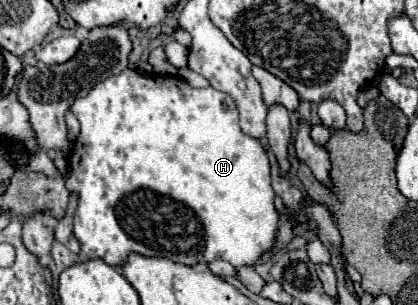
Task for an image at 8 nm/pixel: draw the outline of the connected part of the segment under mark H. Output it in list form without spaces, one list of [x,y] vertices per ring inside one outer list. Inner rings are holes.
[[[126,68],[122,74],[106,78],[104,82],[96,84],[88,96],[78,98],[70,108],[76,118],[82,124],[82,130],[78,138],[72,144],[72,150],[68,154],[68,174],[66,174],[66,186],[68,192],[78,194],[78,208],[74,214],[74,236],[80,242],[82,252],[86,252],[88,258],[102,258],[110,266],[122,266],[128,260],[128,254],[136,252],[142,256],[162,256],[172,262],[180,262],[186,266],[194,266],[198,262],[212,262],[222,256],[222,260],[230,262],[234,268],[242,266],[254,266],[258,258],[268,252],[276,244],[278,234],[278,220],[280,212],[274,208],[274,188],[270,180],[270,162],[268,154],[262,148],[258,138],[252,138],[244,134],[238,126],[238,110],[234,106],[234,100],[208,86],[208,88],[192,88],[186,84],[180,76],[160,76],[160,74],[138,74],[130,68]]]

